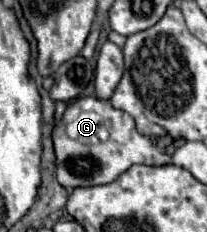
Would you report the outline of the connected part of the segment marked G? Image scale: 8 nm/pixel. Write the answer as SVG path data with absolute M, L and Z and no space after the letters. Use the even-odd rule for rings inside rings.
M93 96L77 98L67 106L61 122L57 122L53 128L53 144L57 156L57 182L69 192L73 188L109 184L135 164L171 164L171 156L157 150L147 136L137 132L135 122L127 112L115 110L107 100L99 100ZM87 156L91 156L91 160ZM85 168L89 168L87 174Z

